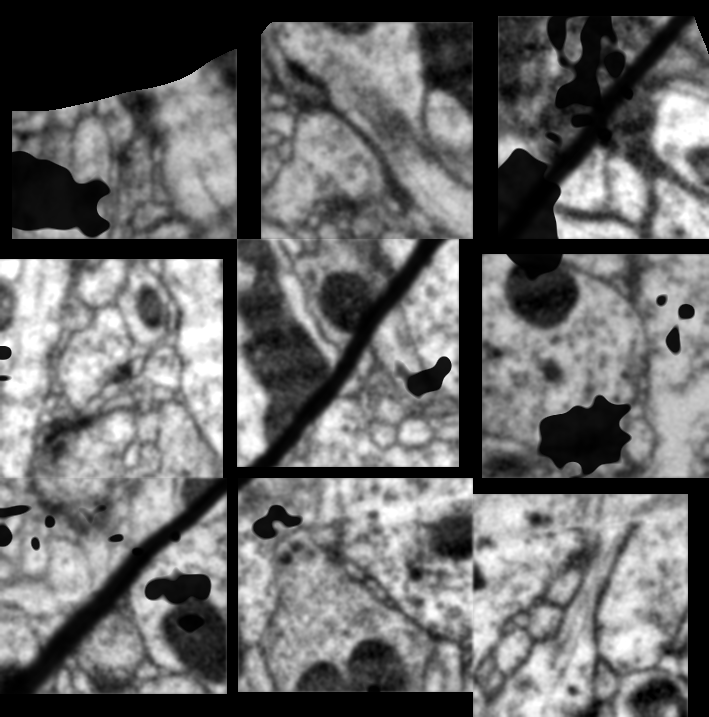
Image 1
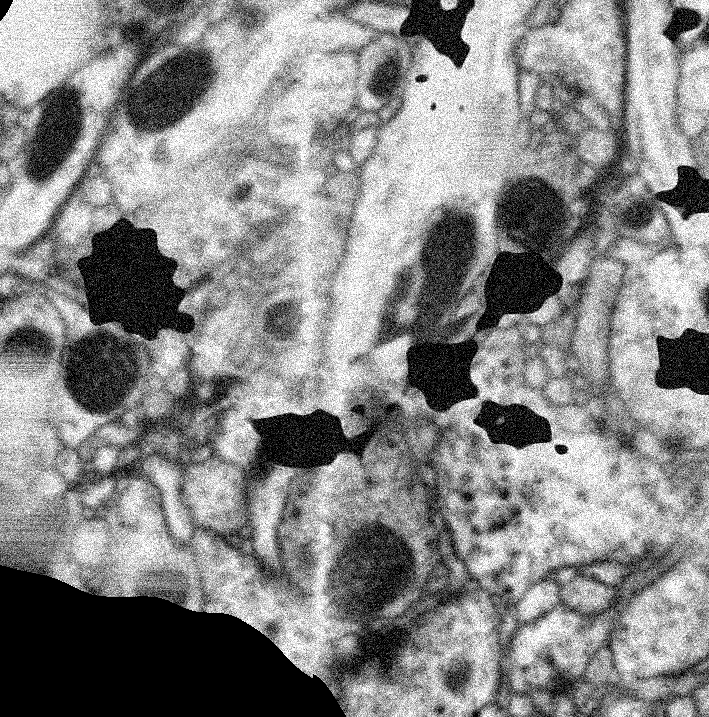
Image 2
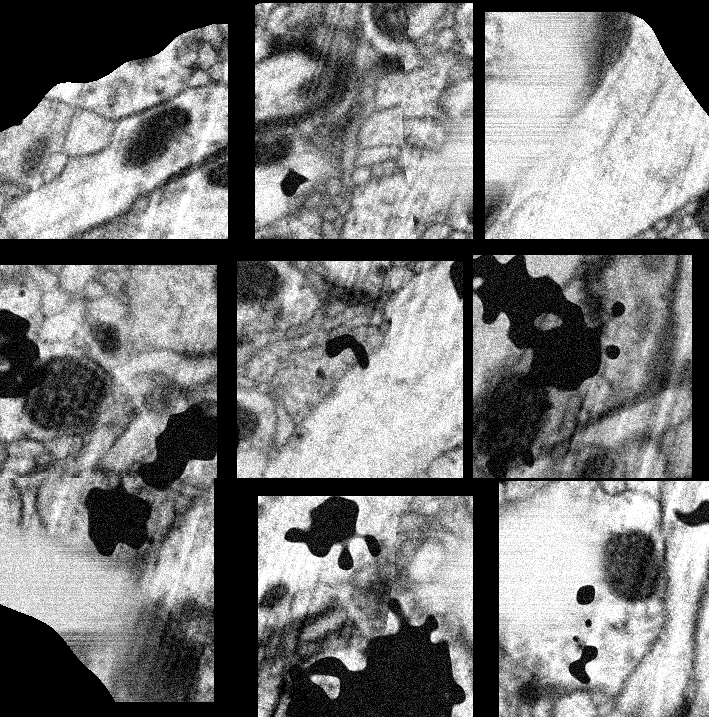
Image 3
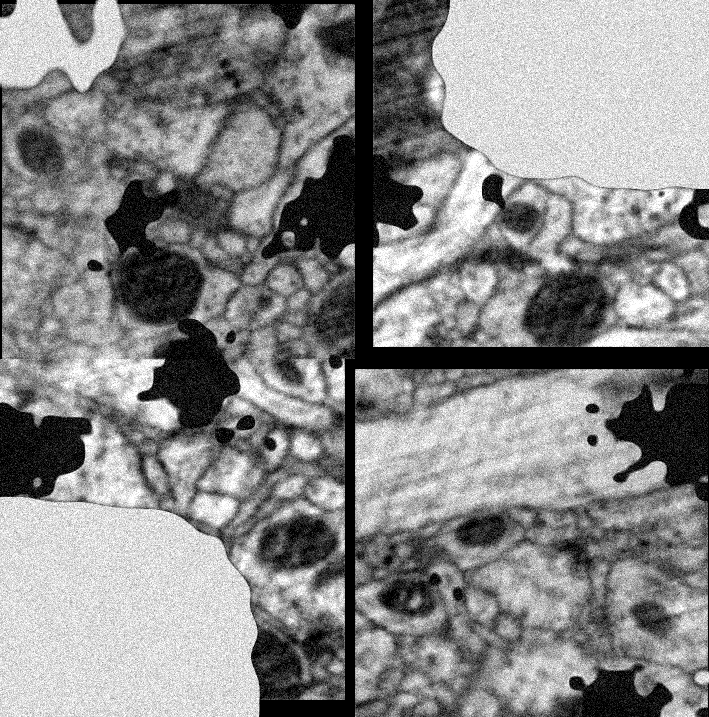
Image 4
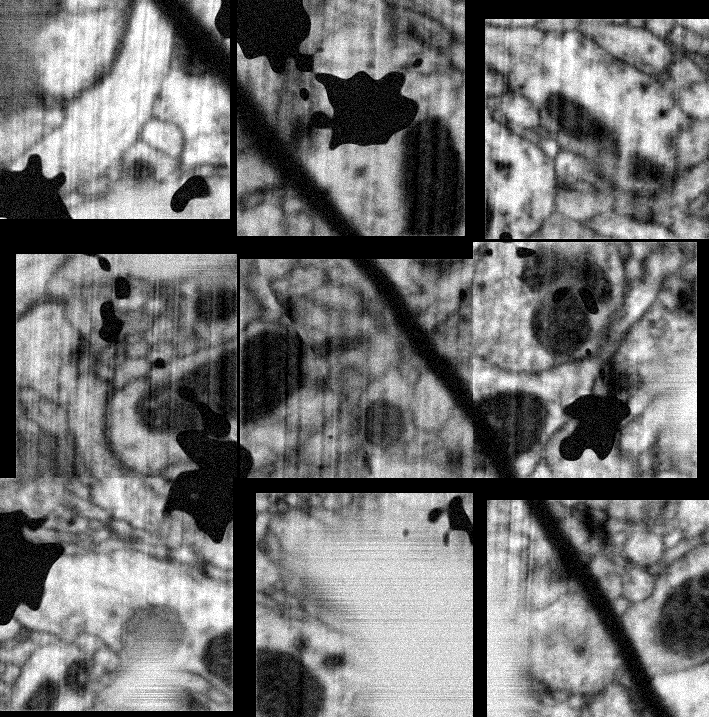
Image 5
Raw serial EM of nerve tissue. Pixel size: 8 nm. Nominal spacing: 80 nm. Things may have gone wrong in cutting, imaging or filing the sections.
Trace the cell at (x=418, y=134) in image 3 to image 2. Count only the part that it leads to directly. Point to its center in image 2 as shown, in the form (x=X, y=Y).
(x=335, y=31)

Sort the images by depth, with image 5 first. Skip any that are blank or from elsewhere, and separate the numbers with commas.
5, 1, 2, 4, 3

